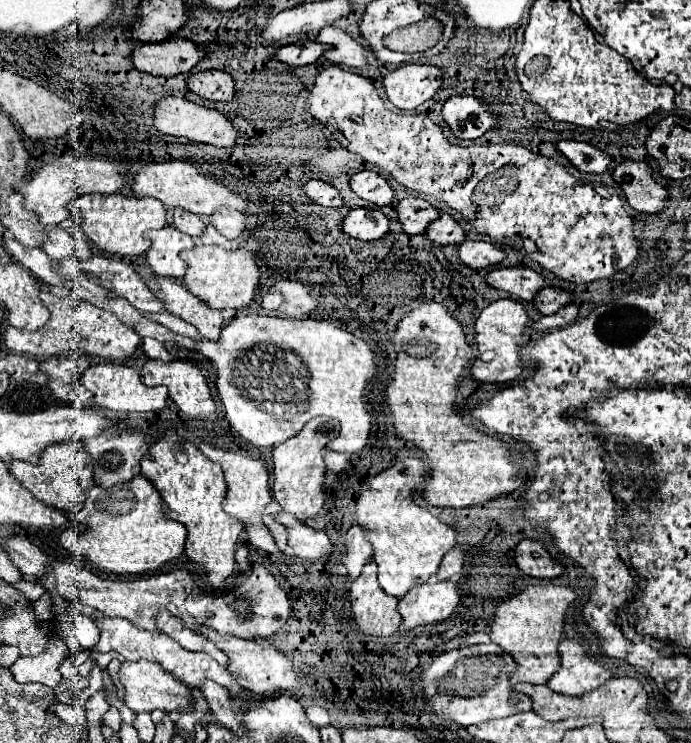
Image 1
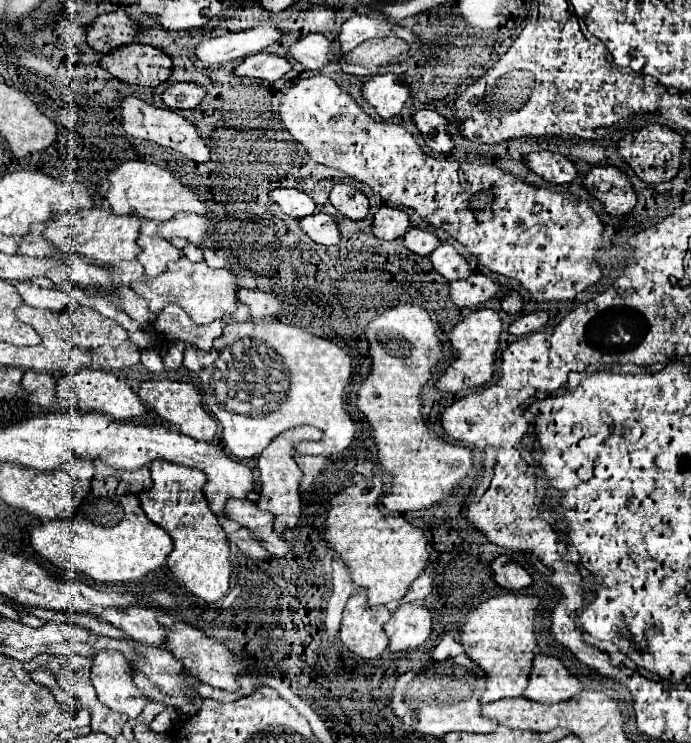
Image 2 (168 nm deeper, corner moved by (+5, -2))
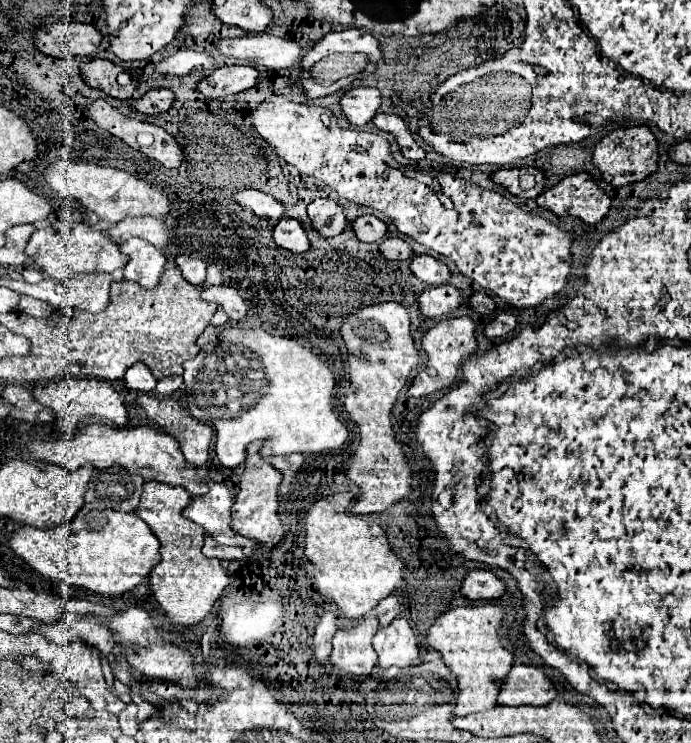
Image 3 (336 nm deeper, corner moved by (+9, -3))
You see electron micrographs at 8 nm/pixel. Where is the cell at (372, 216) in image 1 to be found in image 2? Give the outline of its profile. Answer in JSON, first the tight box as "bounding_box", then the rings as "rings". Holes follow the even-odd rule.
{"bounding_box":[298,213,340,245],"rings":[[[314,213],[314,215],[308,215],[308,217],[302,217],[298,221],[298,227],[300,231],[310,237],[314,243],[320,243],[320,245],[336,245],[340,241],[340,231],[338,231],[338,225],[334,221],[334,217],[330,215],[324,215],[324,213]]]}

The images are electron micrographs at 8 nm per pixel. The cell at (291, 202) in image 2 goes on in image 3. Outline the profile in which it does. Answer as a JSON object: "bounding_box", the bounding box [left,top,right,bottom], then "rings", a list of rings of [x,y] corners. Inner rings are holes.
{"bounding_box":[234,188,286,220],"rings":[[[254,188],[244,190],[240,194],[234,194],[234,200],[240,206],[252,210],[256,216],[262,216],[262,218],[280,220],[280,218],[284,218],[284,212],[286,212],[286,206],[280,200],[276,200],[274,196],[270,196],[262,190],[254,190]]]}

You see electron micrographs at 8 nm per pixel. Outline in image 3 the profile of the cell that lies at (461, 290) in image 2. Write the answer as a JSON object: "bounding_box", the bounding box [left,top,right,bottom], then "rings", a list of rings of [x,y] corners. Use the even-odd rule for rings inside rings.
{"bounding_box":[420,284,464,318],"rings":[[[442,284],[436,288],[428,288],[422,296],[420,296],[420,310],[426,318],[440,318],[440,316],[448,316],[454,310],[460,308],[464,300],[464,294],[460,288],[452,286],[452,284]]]}

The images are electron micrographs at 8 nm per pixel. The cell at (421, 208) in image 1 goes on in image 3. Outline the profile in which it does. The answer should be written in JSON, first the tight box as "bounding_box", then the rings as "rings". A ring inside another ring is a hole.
{"bounding_box":[352,214,388,242],"rings":[[[372,214],[358,216],[352,222],[352,228],[354,228],[358,240],[362,240],[362,242],[378,242],[378,240],[384,240],[386,234],[388,234],[386,222],[376,218],[376,216],[372,216]]]}

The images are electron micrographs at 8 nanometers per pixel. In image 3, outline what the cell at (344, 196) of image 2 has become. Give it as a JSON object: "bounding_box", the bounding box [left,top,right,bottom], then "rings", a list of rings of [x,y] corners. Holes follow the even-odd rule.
{"bounding_box":[308,196,348,238],"rings":[[[328,196],[326,198],[316,198],[314,202],[310,202],[308,216],[312,218],[312,222],[314,222],[314,226],[316,226],[316,230],[320,232],[322,238],[338,236],[348,226],[342,204],[328,198]]]}

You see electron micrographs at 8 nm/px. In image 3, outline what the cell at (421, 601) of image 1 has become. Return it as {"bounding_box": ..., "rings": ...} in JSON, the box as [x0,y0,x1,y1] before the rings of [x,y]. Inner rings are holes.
{"bounding_box":[372,618,418,668],"rings":[[[396,618],[390,626],[380,628],[374,634],[372,644],[378,652],[378,664],[382,668],[404,668],[418,662],[418,636],[414,634],[408,618]]]}

